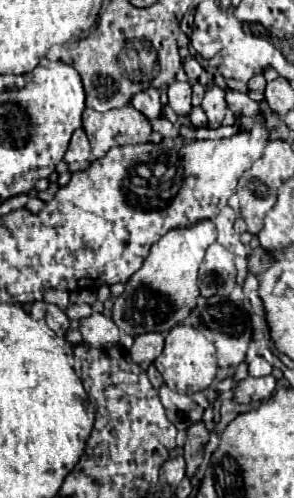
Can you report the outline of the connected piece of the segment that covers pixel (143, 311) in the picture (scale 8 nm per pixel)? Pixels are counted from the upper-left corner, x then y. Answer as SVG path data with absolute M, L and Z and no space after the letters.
M203 218L193 226L167 230L149 248L143 266L125 284L125 292L115 298L115 304L111 308L113 322L131 336L147 332L157 332L165 336L173 326L181 324L191 314L199 298L199 268L207 246L211 246L215 238L217 234L211 218Z

